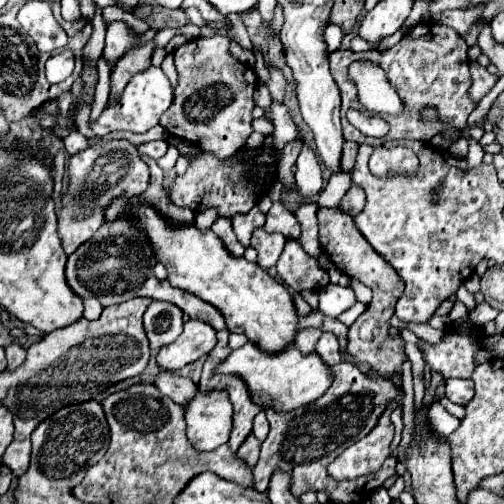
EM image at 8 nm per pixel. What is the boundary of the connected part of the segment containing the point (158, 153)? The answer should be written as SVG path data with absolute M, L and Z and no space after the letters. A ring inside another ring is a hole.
M158 139L158 141L148 141L148 143L138 145L138 151L140 151L142 155L152 157L152 159L160 159L160 157L166 153L166 149L168 149L168 143L166 143L164 139Z

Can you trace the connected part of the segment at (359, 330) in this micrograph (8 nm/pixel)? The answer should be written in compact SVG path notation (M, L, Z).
M322 207L318 209L316 217L318 217L318 227L320 227L320 233L318 233L320 245L332 257L334 265L346 275L362 281L374 293L370 307L352 323L348 331L348 347L344 353L344 361L354 363L364 373L368 371L368 367L372 367L380 375L400 373L402 371L400 365L404 361L404 341L400 337L392 339L388 335L388 327L390 327L388 319L392 317L394 305L400 293L404 291L400 277L396 277L396 271L368 245L368 241L364 241L364 235L356 229L354 219L348 213L344 213L340 207L332 207L332 209Z

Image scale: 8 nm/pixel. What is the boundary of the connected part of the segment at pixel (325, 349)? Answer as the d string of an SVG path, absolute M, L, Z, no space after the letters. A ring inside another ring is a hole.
M322 333L318 345L316 345L316 351L320 353L322 361L326 361L326 365L336 365L342 361L342 355L340 355L340 345L338 345L338 337L334 333Z

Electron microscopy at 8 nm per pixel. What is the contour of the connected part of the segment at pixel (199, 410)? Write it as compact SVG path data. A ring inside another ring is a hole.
M212 389L212 391L196 391L196 395L184 405L184 419L186 419L186 435L190 443L198 451L214 451L224 445L232 433L232 403L226 389Z

